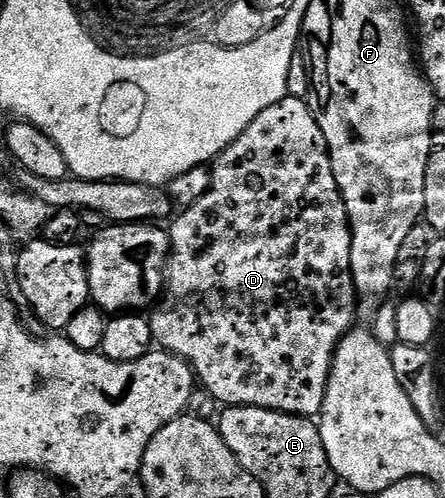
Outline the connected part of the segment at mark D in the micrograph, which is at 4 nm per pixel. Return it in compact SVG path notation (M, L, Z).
M287 96L266 107L266 111L259 113L250 127L246 127L246 131L242 131L242 135L238 135L238 139L230 143L230 147L216 156L215 161L211 162L210 170L212 178L209 189L193 205L183 206L171 222L172 251L168 255L166 266L166 288L150 313L152 340L163 352L173 353L175 357L187 361L202 389L214 400L221 401L221 406L253 405L259 409L272 409L275 413L319 418L320 408L326 399L332 356L336 353L338 343L353 328L355 321L352 320L357 320L358 298L350 267L352 224L348 222L341 178L328 154L326 135L322 135L322 127L318 127L313 106L307 100Z

